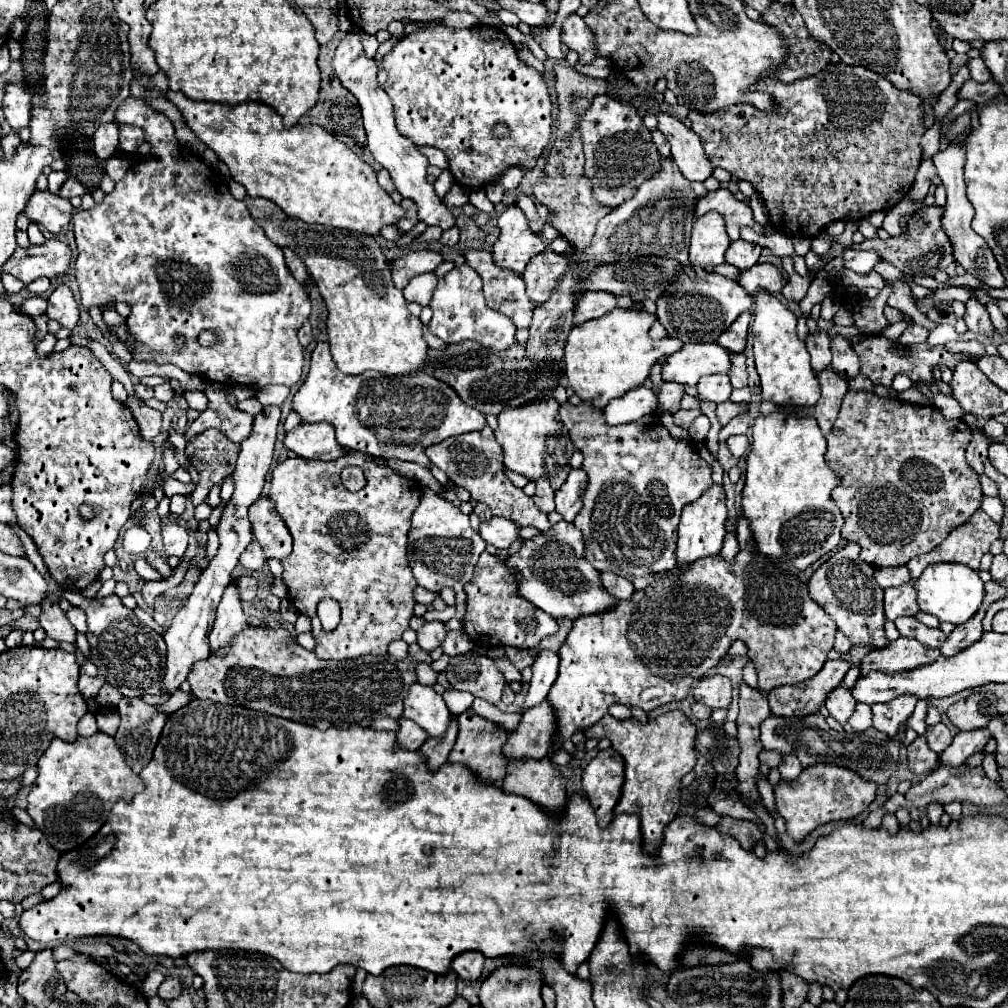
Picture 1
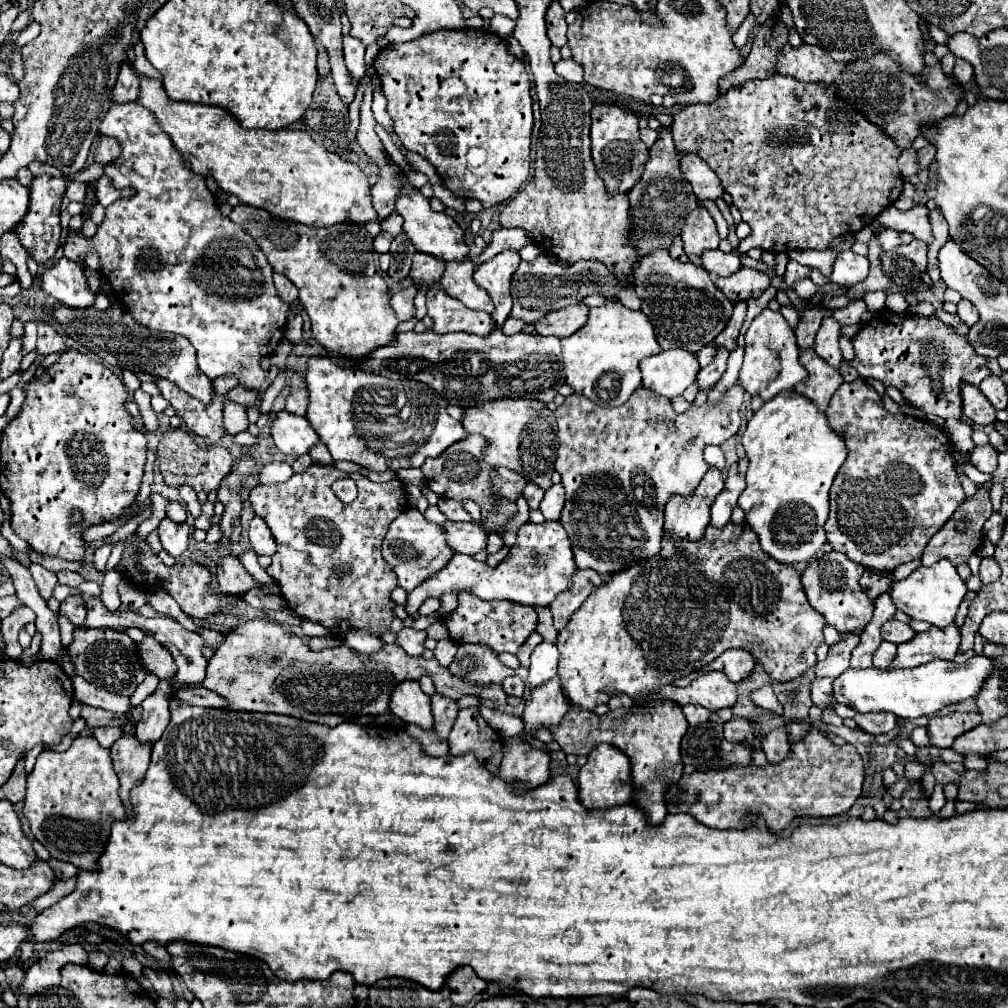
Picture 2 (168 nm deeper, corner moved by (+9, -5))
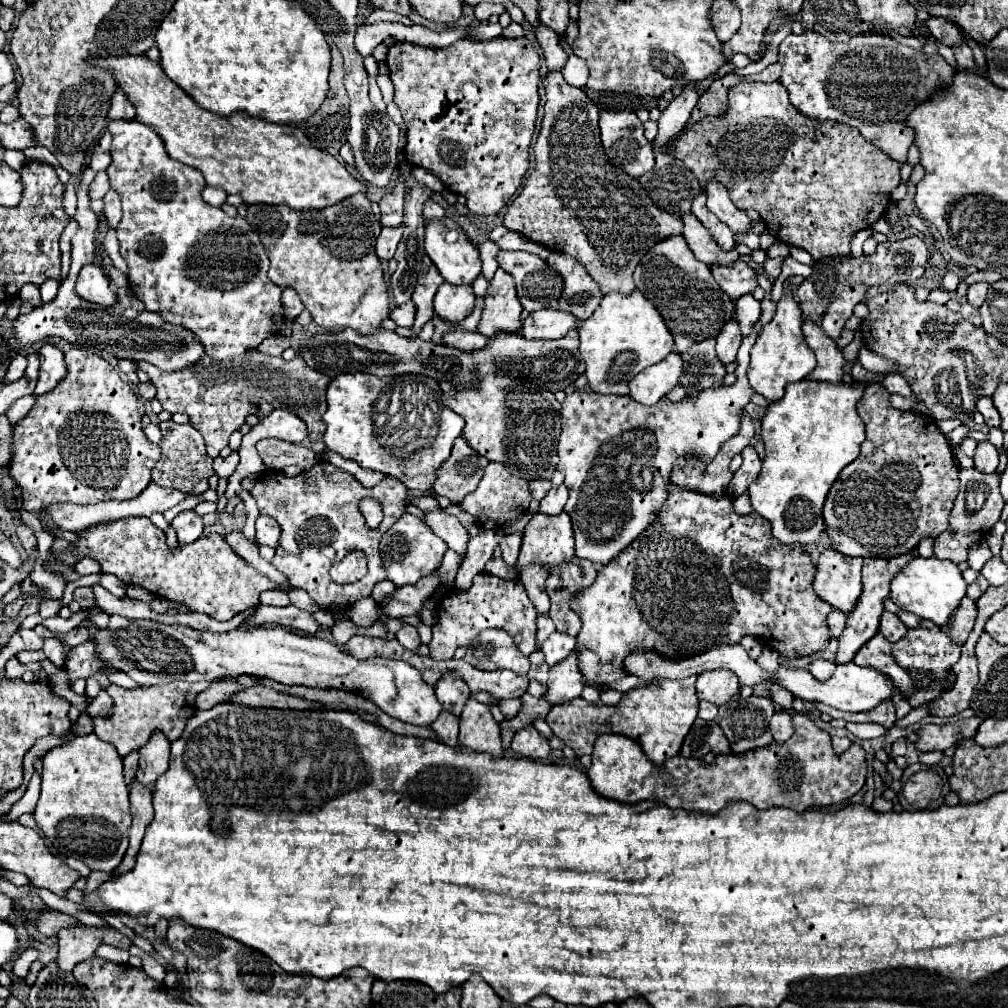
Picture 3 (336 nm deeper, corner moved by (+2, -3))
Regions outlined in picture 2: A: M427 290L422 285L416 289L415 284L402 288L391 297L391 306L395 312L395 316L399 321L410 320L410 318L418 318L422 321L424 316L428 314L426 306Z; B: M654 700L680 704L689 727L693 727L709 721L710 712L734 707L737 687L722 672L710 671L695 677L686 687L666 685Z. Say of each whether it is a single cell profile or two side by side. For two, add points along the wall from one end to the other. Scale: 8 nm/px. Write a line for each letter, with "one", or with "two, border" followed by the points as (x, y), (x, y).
A: two, border (417, 289), (413, 297), (415, 310), (413, 314), (415, 316)
B: two, border (682, 706), (688, 703), (698, 704), (709, 712)

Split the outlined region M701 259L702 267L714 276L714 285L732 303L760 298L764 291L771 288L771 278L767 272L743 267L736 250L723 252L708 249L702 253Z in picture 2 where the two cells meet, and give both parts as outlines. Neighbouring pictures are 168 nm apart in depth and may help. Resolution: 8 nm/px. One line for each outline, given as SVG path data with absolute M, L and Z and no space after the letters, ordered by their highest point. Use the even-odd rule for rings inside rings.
M708 249L702 253L701 259L702 267L712 276L727 277L743 268L740 254L736 250L723 252L719 249Z
M743 267L727 277L714 276L714 285L732 303L747 302L750 298L760 298L764 291L771 288L771 278L766 273L752 267Z

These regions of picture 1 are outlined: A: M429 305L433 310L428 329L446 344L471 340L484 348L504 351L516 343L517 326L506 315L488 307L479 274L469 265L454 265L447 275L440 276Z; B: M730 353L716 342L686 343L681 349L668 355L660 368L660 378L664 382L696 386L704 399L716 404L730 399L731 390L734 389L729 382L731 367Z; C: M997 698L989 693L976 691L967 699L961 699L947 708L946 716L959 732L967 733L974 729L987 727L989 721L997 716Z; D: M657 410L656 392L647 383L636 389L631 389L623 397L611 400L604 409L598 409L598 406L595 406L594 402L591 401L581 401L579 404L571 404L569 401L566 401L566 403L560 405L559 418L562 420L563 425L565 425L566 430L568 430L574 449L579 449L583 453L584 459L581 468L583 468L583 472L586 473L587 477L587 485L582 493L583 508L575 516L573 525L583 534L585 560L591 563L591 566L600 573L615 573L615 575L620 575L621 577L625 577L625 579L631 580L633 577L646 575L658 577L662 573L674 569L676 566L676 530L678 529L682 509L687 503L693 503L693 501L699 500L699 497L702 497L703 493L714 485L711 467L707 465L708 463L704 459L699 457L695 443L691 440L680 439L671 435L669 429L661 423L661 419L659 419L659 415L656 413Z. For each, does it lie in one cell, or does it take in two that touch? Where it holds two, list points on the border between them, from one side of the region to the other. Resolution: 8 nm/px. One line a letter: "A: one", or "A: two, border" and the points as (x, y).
A: one
B: two, border (726, 374), (715, 372), (705, 375), (697, 385)
C: one
D: two, border (604, 409), (604, 419), (612, 425), (631, 422), (651, 411), (655, 412)

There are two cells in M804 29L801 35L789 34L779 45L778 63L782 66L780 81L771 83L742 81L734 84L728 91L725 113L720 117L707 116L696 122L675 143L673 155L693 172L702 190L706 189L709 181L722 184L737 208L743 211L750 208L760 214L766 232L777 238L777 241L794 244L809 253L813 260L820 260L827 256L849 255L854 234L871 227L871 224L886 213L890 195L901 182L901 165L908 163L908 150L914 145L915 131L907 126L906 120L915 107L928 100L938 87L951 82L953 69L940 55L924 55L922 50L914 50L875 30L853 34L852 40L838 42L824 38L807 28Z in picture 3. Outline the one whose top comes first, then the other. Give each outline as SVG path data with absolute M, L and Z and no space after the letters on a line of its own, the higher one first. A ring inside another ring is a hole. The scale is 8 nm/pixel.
M804 29L801 35L789 34L778 50L778 63L782 66L780 84L787 89L789 100L797 112L814 120L834 120L857 128L865 140L899 165L908 163L908 150L914 145L915 131L907 126L906 120L915 107L928 100L938 87L951 82L952 66L940 55L924 55L922 50L914 50L875 30L853 34L852 40L838 42Z
M780 81L734 84L728 91L725 113L696 122L675 143L673 155L693 172L702 190L709 181L722 184L737 208L756 210L767 233L777 241L802 248L813 260L849 255L854 234L882 218L892 191L901 182L901 165L896 160L865 140L857 128L834 120L814 120L797 112Z

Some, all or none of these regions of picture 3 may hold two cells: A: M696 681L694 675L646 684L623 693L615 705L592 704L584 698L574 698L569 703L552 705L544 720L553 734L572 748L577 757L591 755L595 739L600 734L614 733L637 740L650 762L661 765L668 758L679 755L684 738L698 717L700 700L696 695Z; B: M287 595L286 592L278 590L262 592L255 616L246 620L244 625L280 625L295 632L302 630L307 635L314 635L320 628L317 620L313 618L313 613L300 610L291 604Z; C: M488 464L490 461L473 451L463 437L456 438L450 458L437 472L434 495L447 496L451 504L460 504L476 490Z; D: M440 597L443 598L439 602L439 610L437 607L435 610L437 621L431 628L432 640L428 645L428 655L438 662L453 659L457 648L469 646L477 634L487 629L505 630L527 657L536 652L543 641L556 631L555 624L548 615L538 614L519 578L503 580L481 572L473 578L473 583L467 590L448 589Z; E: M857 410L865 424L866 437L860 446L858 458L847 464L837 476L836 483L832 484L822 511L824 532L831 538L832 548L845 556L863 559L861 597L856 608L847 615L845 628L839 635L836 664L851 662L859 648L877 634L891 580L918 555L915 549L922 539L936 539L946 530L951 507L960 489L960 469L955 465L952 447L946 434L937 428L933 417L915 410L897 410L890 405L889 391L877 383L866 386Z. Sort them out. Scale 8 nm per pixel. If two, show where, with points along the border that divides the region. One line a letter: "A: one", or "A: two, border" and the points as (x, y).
A: one
B: two, border (291, 604), (284, 606), (260, 605)
C: one
D: two, border (538, 614), (535, 622), (537, 628), (536, 641), (539, 647)
E: two, border (914, 550), (894, 555), (891, 558), (863, 559)

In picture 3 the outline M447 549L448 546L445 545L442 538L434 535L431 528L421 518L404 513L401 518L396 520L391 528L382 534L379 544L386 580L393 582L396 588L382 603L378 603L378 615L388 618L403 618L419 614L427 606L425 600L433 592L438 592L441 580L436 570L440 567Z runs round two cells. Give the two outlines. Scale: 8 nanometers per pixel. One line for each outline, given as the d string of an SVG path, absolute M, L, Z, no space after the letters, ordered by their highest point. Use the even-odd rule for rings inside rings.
M404 513L380 538L379 552L386 580L393 582L396 587L417 584L421 578L430 576L440 567L447 549L442 538L434 535L421 518Z
M430 573L417 582L408 586L396 587L392 594L387 596L382 603L378 603L378 615L388 618L403 618L404 616L415 616L427 606L425 600L438 592L441 583L439 573Z

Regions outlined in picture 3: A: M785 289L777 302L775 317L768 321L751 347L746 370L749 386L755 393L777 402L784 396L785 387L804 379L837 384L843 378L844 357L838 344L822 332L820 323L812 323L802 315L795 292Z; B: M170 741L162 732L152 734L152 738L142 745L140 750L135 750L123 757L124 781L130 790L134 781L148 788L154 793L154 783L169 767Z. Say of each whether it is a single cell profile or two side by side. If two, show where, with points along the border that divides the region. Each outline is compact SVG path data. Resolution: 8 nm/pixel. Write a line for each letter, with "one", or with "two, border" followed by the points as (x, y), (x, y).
A: two, border (805, 318), (801, 330), (805, 342), (815, 356), (815, 364), (806, 378)
B: two, border (139, 750), (138, 766), (135, 774), (136, 780)

